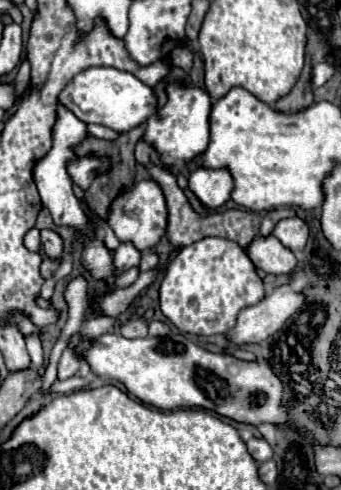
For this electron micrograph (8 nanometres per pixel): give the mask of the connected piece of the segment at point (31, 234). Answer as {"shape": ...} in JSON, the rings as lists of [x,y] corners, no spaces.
{"shape":[[[33,227],[33,229],[29,229],[27,233],[25,233],[25,247],[29,249],[29,251],[41,251],[41,243],[39,243],[39,229],[37,227]]]}

